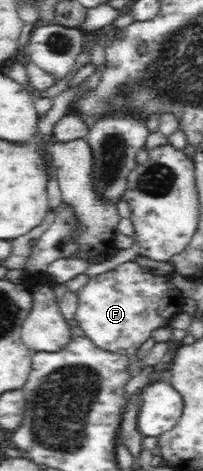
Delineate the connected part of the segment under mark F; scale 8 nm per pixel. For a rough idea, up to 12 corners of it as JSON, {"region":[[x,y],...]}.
{"region":[[92,275],[74,318],[99,350],[134,352],[180,313],[170,275]]}

